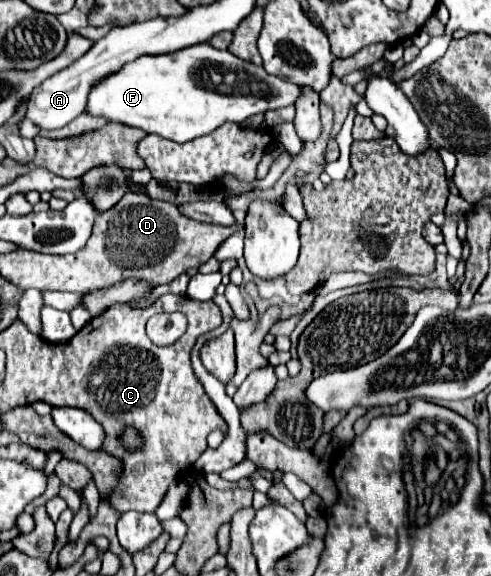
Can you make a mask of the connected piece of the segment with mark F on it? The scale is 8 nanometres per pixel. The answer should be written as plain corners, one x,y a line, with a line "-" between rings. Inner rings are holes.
207,43
207,45
193,45
193,47
181,49
177,53
167,53
167,55
157,55
157,57
147,55
147,57
139,57
139,59
127,63
121,71
117,71
115,75
109,75
107,79
103,79
99,85
95,85
91,89
89,101
87,101
87,111
91,115
103,117
107,121
119,121
119,123
125,123
131,127
139,127
145,133
155,133
163,139
171,139
175,143
185,143
185,141
213,133
217,127
221,127
227,121
243,123
257,113
265,113
269,109
293,105
299,95
301,95
299,85
293,85
289,81
281,81
281,77
273,77
273,75
265,73
263,67
257,67
249,61
243,61
243,59
231,55
229,51
213,49
-
207,63
209,63
209,67
219,69
219,73
235,71
235,91
229,91
229,93
219,91
217,93
217,91
201,87
197,73
203,67
207,67

